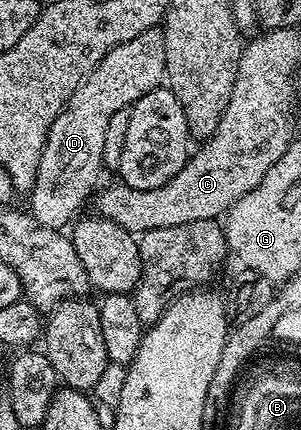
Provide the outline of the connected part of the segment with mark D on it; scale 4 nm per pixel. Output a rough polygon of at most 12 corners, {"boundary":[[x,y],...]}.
{"boundary":[[160,29],[127,40],[51,124],[28,209],[60,231],[94,197],[107,123],[166,81]]}

